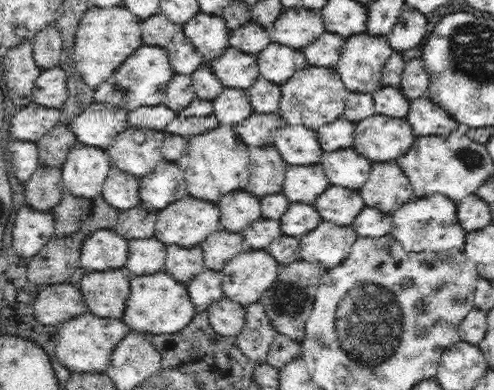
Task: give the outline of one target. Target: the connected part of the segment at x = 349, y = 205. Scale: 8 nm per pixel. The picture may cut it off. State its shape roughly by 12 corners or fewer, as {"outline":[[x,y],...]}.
{"outline":[[331,184],[313,203],[321,219],[349,226],[364,209],[357,190]]}

